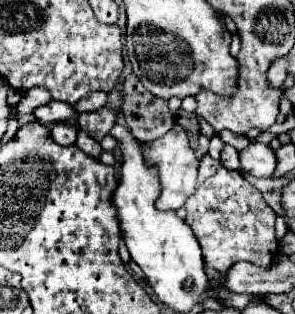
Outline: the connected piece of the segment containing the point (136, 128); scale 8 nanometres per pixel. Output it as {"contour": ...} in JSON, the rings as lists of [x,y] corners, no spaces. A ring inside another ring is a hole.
{"contour":[[[135,75],[125,81],[125,101],[121,105],[121,111],[127,119],[129,129],[139,141],[157,139],[165,135],[175,123],[167,107],[167,99],[151,95]]]}

